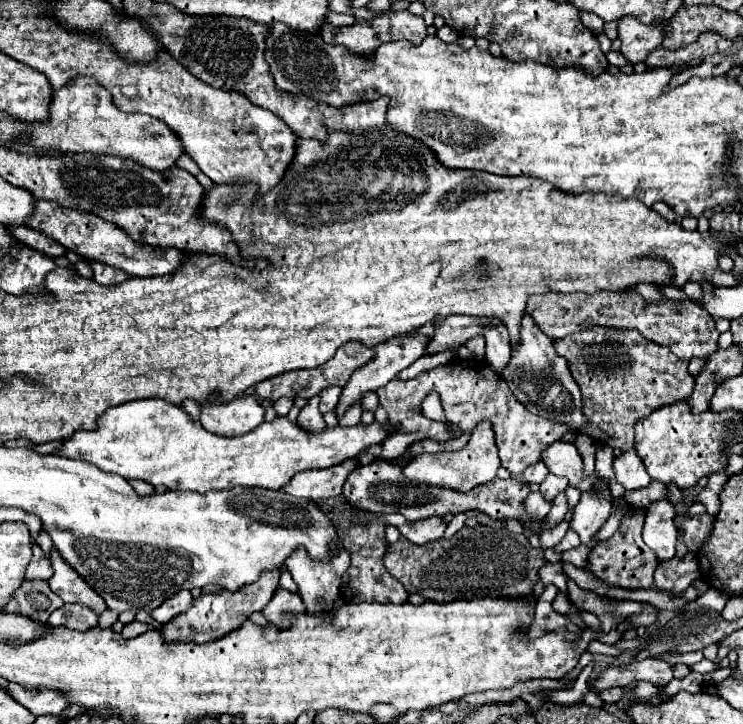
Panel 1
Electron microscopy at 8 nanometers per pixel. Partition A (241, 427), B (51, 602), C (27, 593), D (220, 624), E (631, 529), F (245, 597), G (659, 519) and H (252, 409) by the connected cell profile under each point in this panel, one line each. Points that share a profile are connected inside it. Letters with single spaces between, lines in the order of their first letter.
A H
B C
D F
E
G

